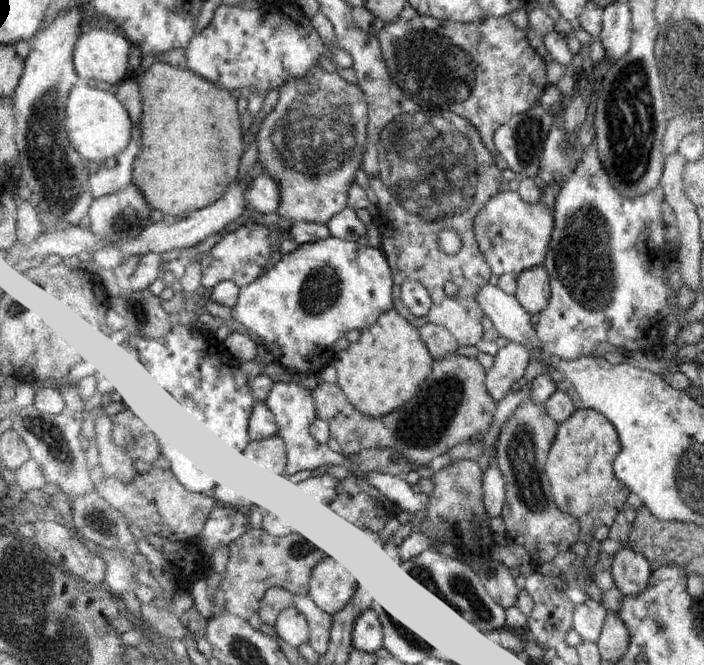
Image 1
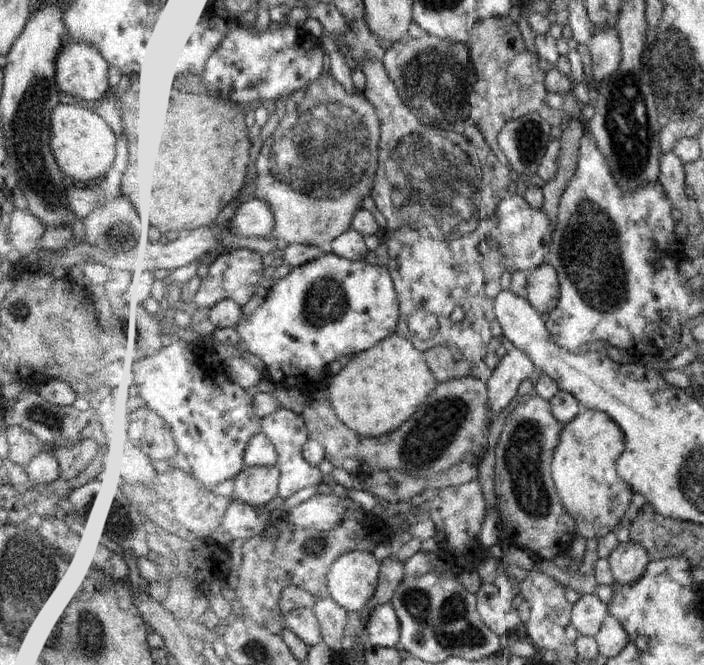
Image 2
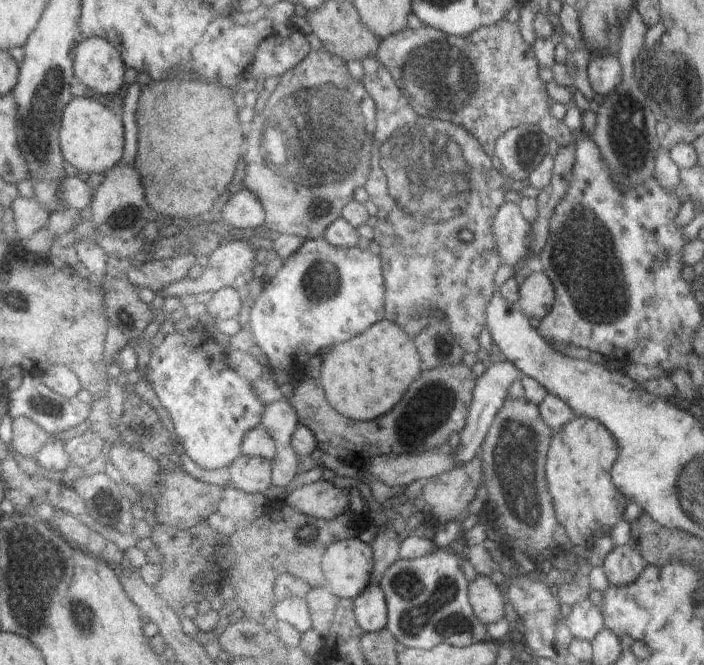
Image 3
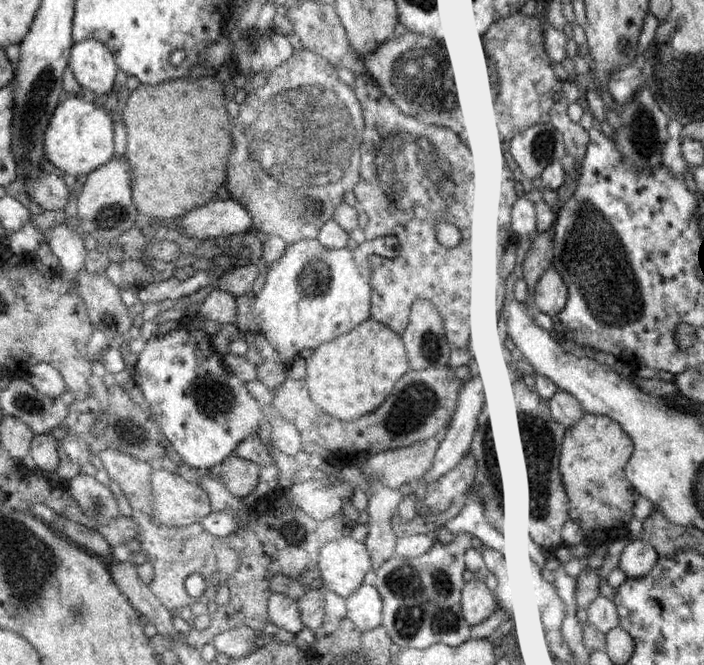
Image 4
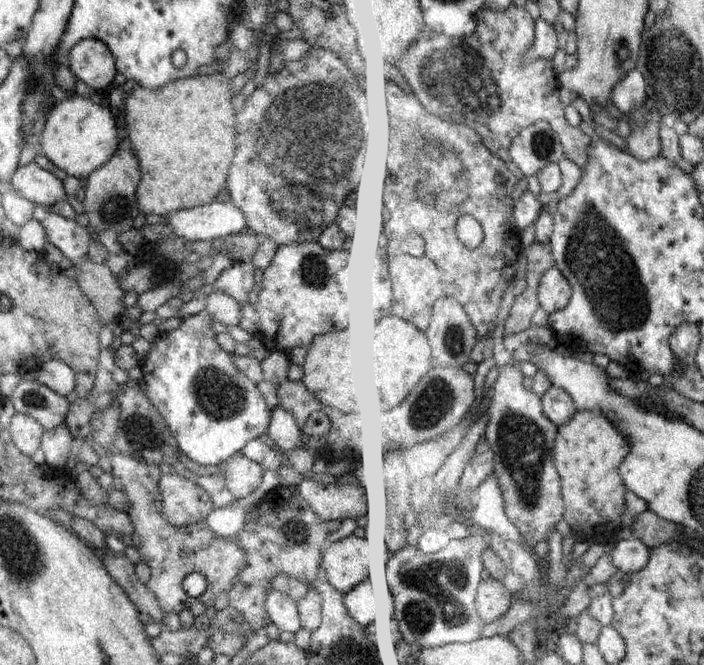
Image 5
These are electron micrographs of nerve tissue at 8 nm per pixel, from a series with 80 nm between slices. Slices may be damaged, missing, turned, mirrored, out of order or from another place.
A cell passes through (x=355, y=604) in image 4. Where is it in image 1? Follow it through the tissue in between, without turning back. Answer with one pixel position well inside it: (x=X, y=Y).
(x=367, y=635)

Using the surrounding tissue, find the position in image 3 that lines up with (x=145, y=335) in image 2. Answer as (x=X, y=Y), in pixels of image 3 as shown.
(x=143, y=325)

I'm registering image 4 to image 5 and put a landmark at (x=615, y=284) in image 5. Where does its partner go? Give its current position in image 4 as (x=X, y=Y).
(x=615, y=283)

